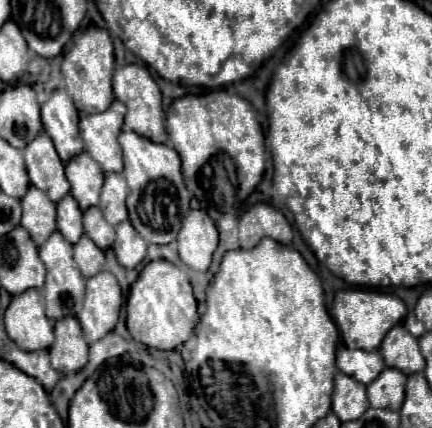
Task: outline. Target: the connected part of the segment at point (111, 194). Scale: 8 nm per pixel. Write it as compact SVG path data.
M108 174L104 180L102 196L100 196L100 210L104 212L104 218L118 226L128 218L126 210L126 198L128 198L128 184L122 174Z

